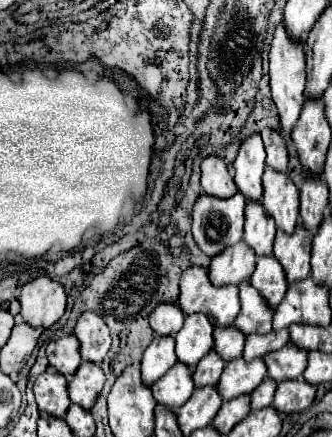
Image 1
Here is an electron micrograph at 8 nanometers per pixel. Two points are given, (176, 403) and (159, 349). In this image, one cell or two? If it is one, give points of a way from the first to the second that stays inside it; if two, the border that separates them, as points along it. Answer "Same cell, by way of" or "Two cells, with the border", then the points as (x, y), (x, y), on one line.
Two cells, with the border (150, 388), (158, 379), (169, 374), (170, 369), (178, 362)

